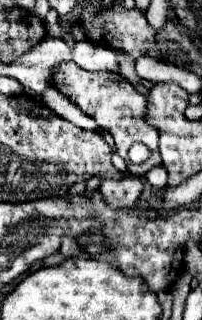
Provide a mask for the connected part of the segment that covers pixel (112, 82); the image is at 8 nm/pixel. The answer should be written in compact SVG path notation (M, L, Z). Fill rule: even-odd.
M73 61L69 63L63 63L63 65L57 65L55 71L53 71L53 77L51 77L51 87L55 87L57 91L61 91L65 97L69 97L75 105L79 105L89 117L93 117L97 121L97 125L101 127L107 127L115 139L115 145L117 145L117 153L125 159L127 167L129 167L129 173L137 175L137 177L143 177L151 167L155 165L161 165L161 157L159 157L159 135L155 133L155 129L151 129L151 125L145 123L143 119L143 111L147 109L147 99L135 91L135 87L121 77L121 73L101 73L101 71L85 71L81 69L79 65L75 65ZM133 143L143 143L147 145L147 149L151 151L151 157L139 165L131 163L129 157L127 157L127 151Z

